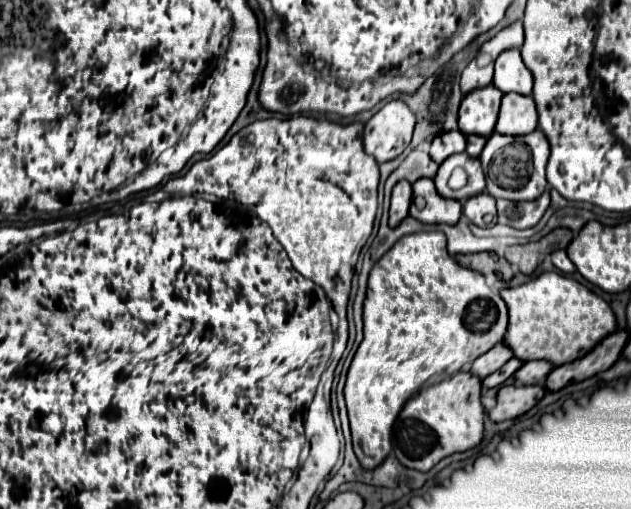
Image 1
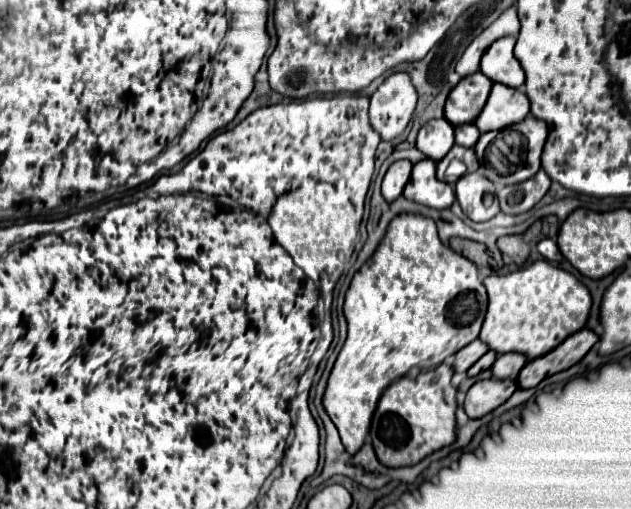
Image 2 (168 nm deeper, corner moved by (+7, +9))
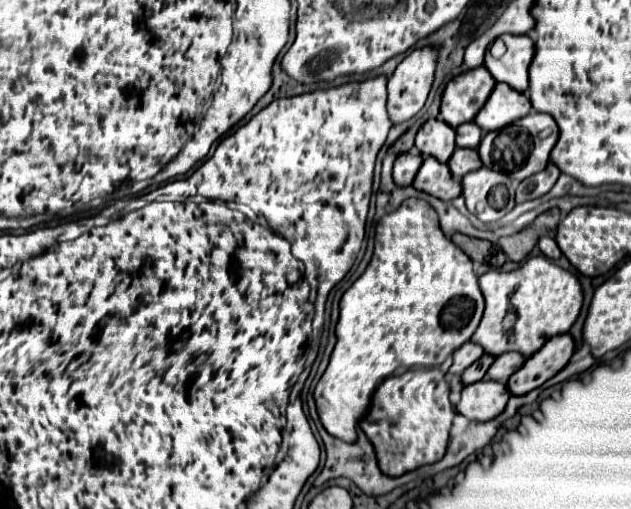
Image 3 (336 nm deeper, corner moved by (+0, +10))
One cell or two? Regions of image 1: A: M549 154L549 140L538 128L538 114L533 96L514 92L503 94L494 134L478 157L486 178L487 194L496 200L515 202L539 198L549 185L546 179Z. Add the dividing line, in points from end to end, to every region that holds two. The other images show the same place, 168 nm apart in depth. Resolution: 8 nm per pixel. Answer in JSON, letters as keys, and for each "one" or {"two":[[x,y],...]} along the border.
{"A":{"two":[[537,128],[520,135],[494,133]]}}

